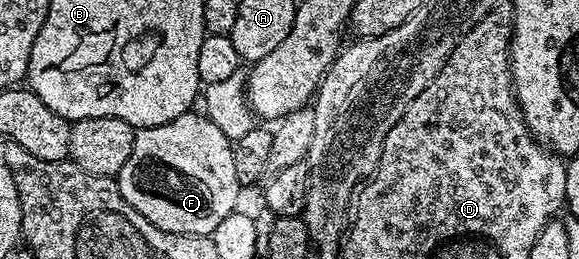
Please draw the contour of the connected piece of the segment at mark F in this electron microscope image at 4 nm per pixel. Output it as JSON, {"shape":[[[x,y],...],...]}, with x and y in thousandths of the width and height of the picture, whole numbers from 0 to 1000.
{"shape":[[[352,436],[311,444],[302,452],[302,467],[288,467],[288,483],[242,494],[230,529],[226,606],[219,606],[219,637],[212,637],[199,687],[206,745],[212,745],[212,776],[219,776],[233,822],[247,822],[268,884],[311,907],[366,911],[371,869],[411,811],[409,764],[420,749],[413,683],[406,683],[401,548],[385,498],[378,498],[378,483],[371,483],[371,467],[359,459]]]}

